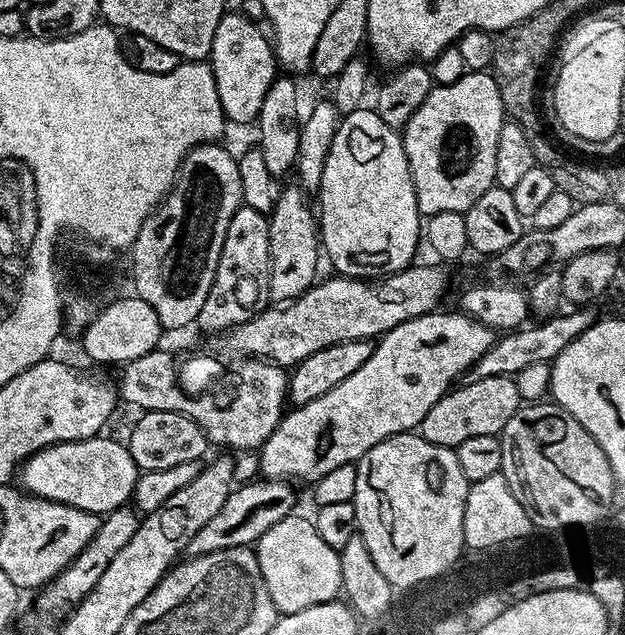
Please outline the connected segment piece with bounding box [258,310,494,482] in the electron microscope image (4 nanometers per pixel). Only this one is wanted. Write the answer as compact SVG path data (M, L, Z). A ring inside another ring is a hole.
M437 310L394 326L394 330L379 337L370 358L366 358L366 362L362 362L362 366L358 366L358 370L354 370L346 382L338 382L338 386L322 394L322 398L314 398L314 402L293 407L281 416L280 425L259 449L260 472L270 480L287 481L292 478L288 476L297 476L300 480L315 482L322 478L322 474L338 470L338 466L356 464L369 450L378 446L378 442L399 432L419 429L422 418L426 418L426 410L442 399L469 366L482 358L482 354L486 354L486 350L494 343L493 329L467 314L457 312Z

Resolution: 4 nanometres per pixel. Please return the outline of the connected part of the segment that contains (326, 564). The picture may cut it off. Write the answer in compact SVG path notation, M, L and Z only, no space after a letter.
M299 514L286 517L282 522L270 526L266 534L262 534L262 538L254 545L254 551L260 567L260 579L263 580L268 597L274 602L277 613L306 610L306 606L327 604L341 595L340 553L337 549L326 546L326 542L322 542L316 525L311 519L303 520Z

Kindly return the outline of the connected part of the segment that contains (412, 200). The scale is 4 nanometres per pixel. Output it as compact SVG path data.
M361 106L355 108L353 112L347 113L341 119L340 125L336 128L334 134L334 142L330 146L330 154L326 154L326 166L322 170L322 182L320 183L320 191L318 193L320 199L320 212L318 208L318 236L322 241L323 251L326 253L326 260L333 264L339 275L349 278L383 278L394 272L401 272L403 268L409 267L413 263L412 255L416 252L416 247L422 244L422 217L418 210L418 202L416 201L416 191L414 190L414 182L410 174L410 166L406 158L406 150L401 133L397 129L386 126L386 122L382 122L382 118L378 118L378 114L371 107Z

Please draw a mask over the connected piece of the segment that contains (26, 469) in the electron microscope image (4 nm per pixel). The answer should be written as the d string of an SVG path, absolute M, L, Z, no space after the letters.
M97 434L73 444L56 444L33 454L22 465L23 487L33 496L68 504L97 514L123 508L133 499L138 469L127 447L116 440L103 440Z

